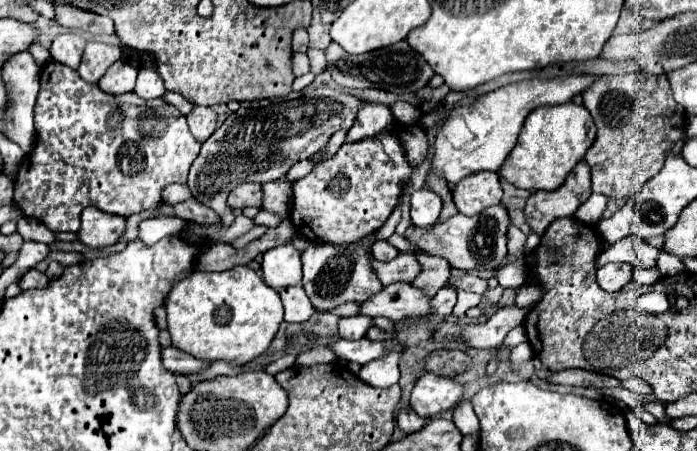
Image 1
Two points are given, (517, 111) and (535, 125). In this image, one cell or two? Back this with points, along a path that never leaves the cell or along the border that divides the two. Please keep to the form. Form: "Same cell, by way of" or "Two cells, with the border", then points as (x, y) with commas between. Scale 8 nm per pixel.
Two cells, with the border (501, 167), (507, 155), (513, 150), (527, 117), (535, 109), (562, 105), (573, 100)

